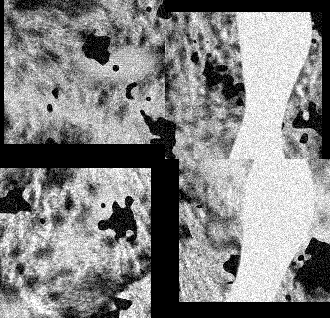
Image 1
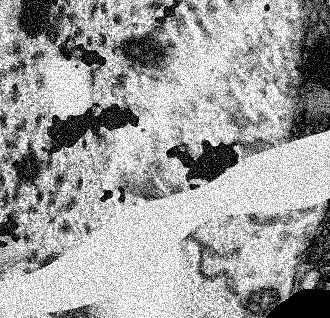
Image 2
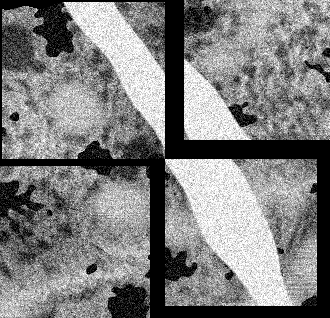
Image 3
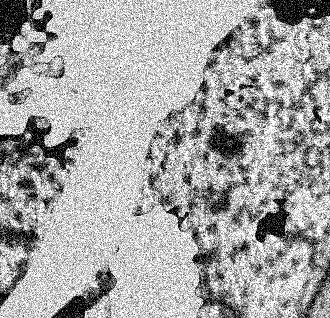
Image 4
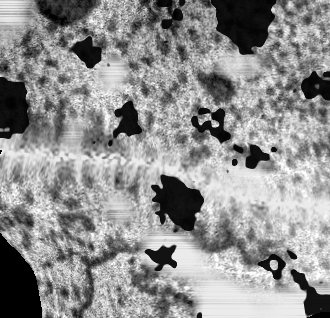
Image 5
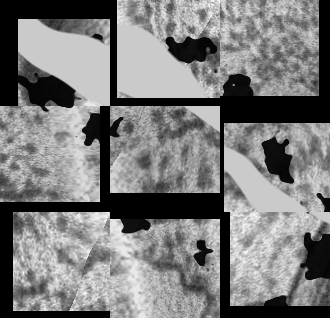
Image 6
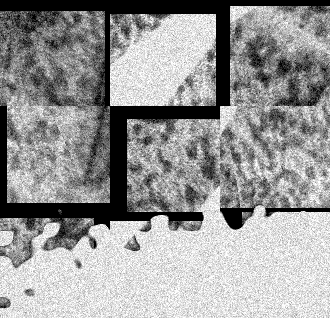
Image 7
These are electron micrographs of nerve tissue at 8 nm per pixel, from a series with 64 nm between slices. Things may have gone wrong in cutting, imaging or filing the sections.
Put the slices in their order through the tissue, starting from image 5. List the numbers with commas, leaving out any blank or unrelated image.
5, 6, 4, 7, 3, 2, 1

